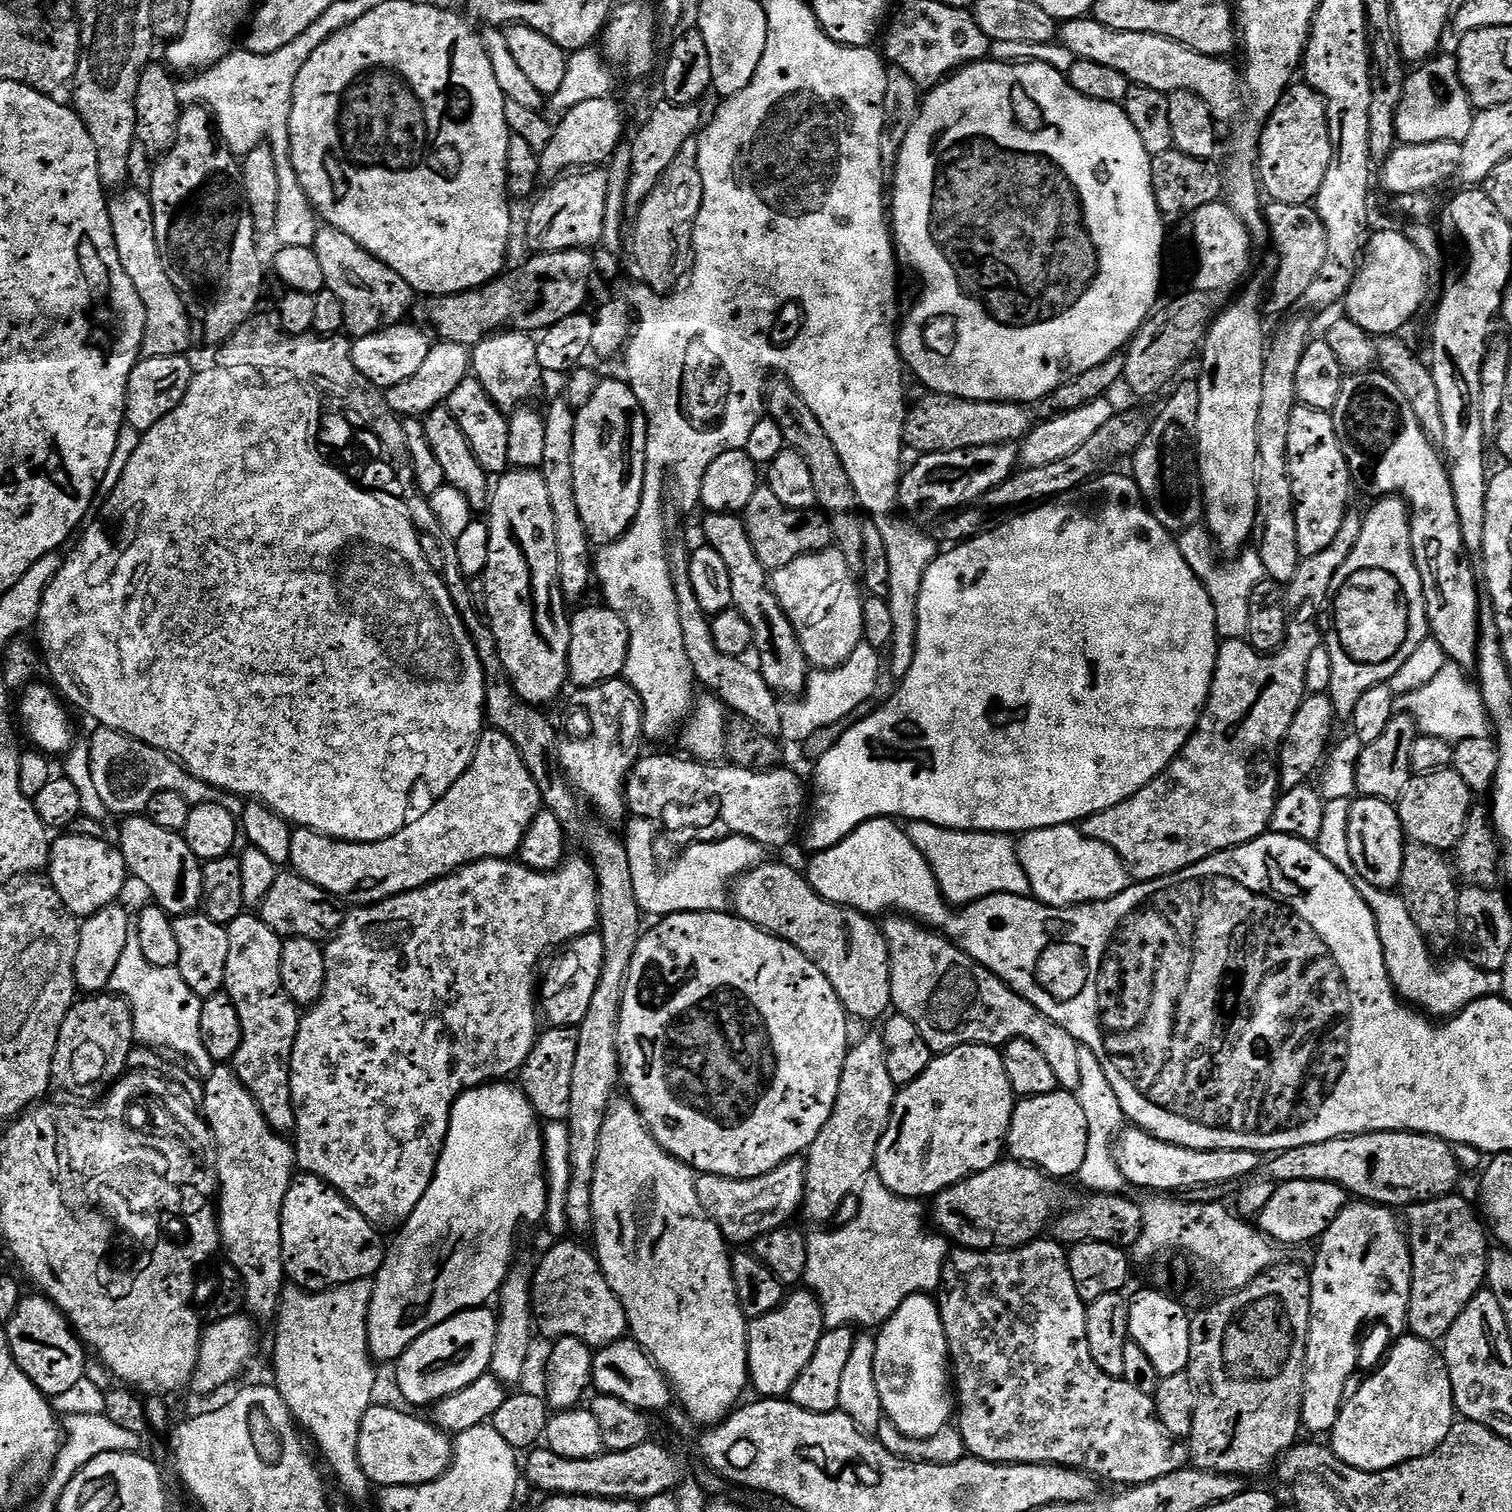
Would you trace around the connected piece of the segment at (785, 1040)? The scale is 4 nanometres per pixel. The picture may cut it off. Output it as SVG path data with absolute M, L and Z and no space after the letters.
M727 911L675 912L673 916L665 916L659 922L653 924L656 925L649 932L647 929L641 935L638 946L634 950L634 958L630 962L628 981L624 987L624 1001L622 1002L622 1010L620 1011L620 1066L622 1069L622 1084L623 1087L628 1087L629 1094L627 1093L627 1095L630 1097L631 1103L635 1104L637 1110L640 1112L644 1123L648 1125L648 1130L652 1133L652 1137L670 1155L675 1156L677 1160L681 1160L684 1164L687 1164L689 1168L695 1170L697 1173L710 1176L725 1176L731 1180L749 1180L750 1178L765 1176L766 1173L773 1172L780 1164L785 1164L787 1160L807 1153L808 1147L818 1138L818 1134L822 1134L822 1126L826 1126L826 1122L834 1110L835 1099L838 1098L839 1080L842 1078L843 1063L846 1062L850 1051L850 1043L848 1044L848 1023L850 1023L850 1017L844 1011L844 1007L834 990L834 986L830 986L826 974L822 974L822 970L818 970L818 966L814 966L814 962L810 962L810 958L806 958L806 954L802 954L790 942L781 940L778 936L773 936L771 932L764 932L762 929L753 926L750 922L741 920L739 916L729 914Z

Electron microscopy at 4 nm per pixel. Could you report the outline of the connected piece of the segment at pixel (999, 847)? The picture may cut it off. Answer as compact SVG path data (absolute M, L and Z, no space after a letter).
M921 820L909 823L906 828L908 836L918 846L918 850L932 867L932 873L940 887L944 899L952 906L967 906L994 894L1014 894L1028 896L1030 889L1024 867L1020 864L1017 845L1013 837L999 832L958 832L947 828L939 828L936 824L927 824Z

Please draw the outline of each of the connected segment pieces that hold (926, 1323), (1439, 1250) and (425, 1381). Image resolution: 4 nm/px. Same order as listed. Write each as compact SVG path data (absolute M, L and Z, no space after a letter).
M917 1294L906 1298L896 1313L885 1320L875 1337L874 1382L878 1386L878 1398L884 1407L884 1415L902 1434L914 1438L930 1438L949 1427L954 1416L954 1396L950 1391L950 1357L944 1323L940 1317L940 1305L928 1294Z
M1453 1194L1437 1200L1422 1200L1407 1209L1406 1235L1412 1249L1412 1289L1406 1328L1420 1340L1443 1341L1462 1310L1466 1310L1477 1292L1485 1287L1490 1236L1477 1209L1473 1208L1460 1194Z
M491 1307L469 1308L446 1322L426 1330L395 1361L396 1384L412 1404L435 1405L445 1396L453 1396L470 1386L491 1366L491 1356L496 1345L498 1316Z

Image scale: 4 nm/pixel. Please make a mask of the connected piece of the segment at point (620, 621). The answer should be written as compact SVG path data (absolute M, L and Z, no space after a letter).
M607 606L584 608L577 616L571 617L572 637L568 652L568 679L576 683L577 689L604 684L617 679L623 673L628 657L632 635L628 633L628 622L614 609Z

